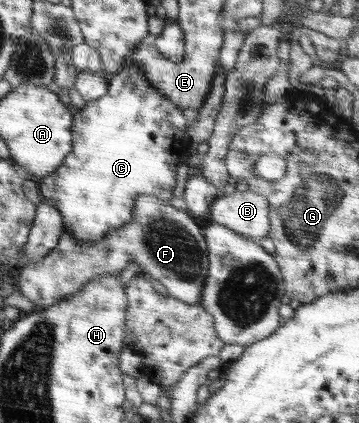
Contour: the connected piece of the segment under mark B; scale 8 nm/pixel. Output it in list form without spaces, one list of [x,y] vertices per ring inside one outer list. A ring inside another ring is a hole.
[[[236,190],[230,194],[222,194],[212,202],[208,222],[219,223],[239,235],[261,241],[267,236],[271,227],[270,208],[264,194],[253,190]]]

